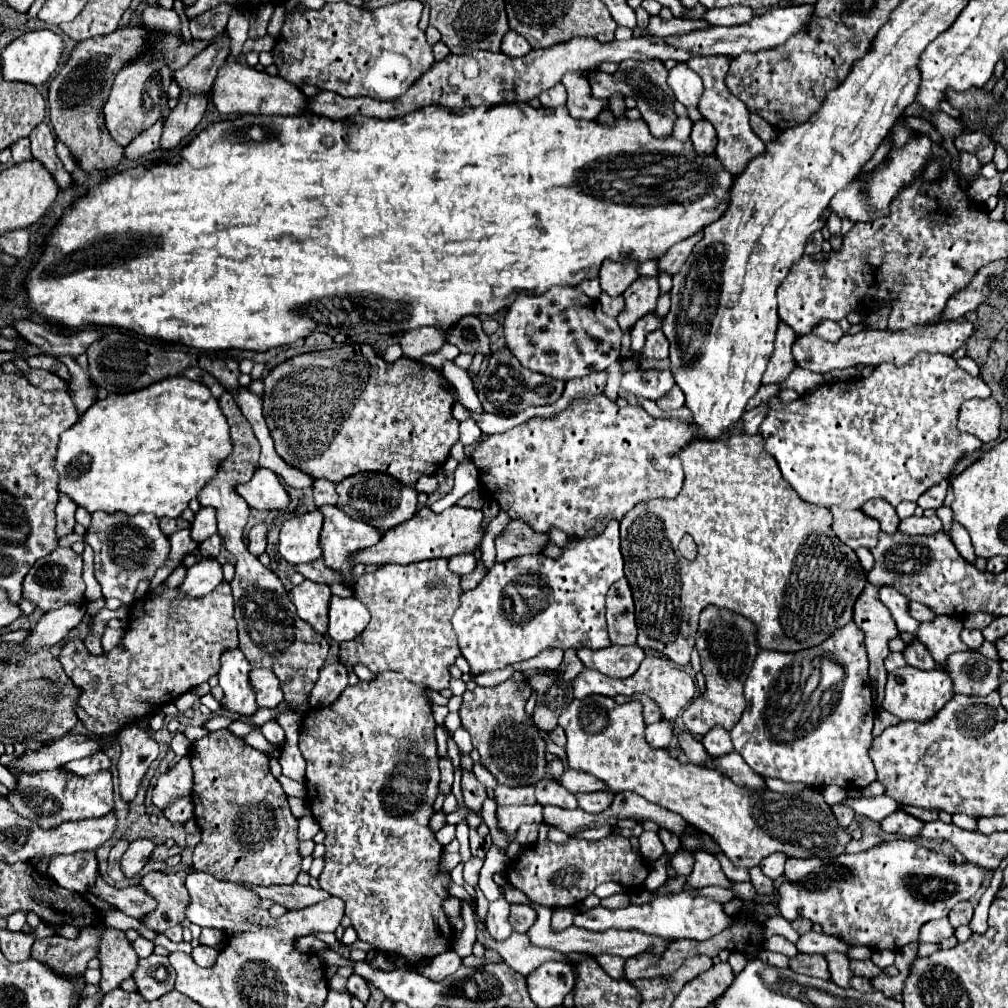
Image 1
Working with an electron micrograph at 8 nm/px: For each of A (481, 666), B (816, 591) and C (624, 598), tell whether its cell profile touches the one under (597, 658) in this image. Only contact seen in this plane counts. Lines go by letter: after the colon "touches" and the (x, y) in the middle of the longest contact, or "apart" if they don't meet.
A: touches (592, 648)
B: touches (640, 647)
C: touches (622, 646)

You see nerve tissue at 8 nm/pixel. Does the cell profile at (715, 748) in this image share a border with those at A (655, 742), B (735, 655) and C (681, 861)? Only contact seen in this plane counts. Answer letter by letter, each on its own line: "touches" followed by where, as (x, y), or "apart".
A: apart
B: touches (715, 727)
C: apart

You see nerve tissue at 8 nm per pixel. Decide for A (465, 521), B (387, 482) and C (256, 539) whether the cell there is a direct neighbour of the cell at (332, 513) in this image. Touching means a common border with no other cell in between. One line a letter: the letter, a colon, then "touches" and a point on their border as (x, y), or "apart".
A: touches (367, 547)
B: touches (358, 519)
C: apart

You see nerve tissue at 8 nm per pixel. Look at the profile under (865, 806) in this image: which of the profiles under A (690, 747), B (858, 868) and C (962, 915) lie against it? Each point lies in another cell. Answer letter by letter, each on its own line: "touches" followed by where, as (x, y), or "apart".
A: apart
B: apart
C: apart

